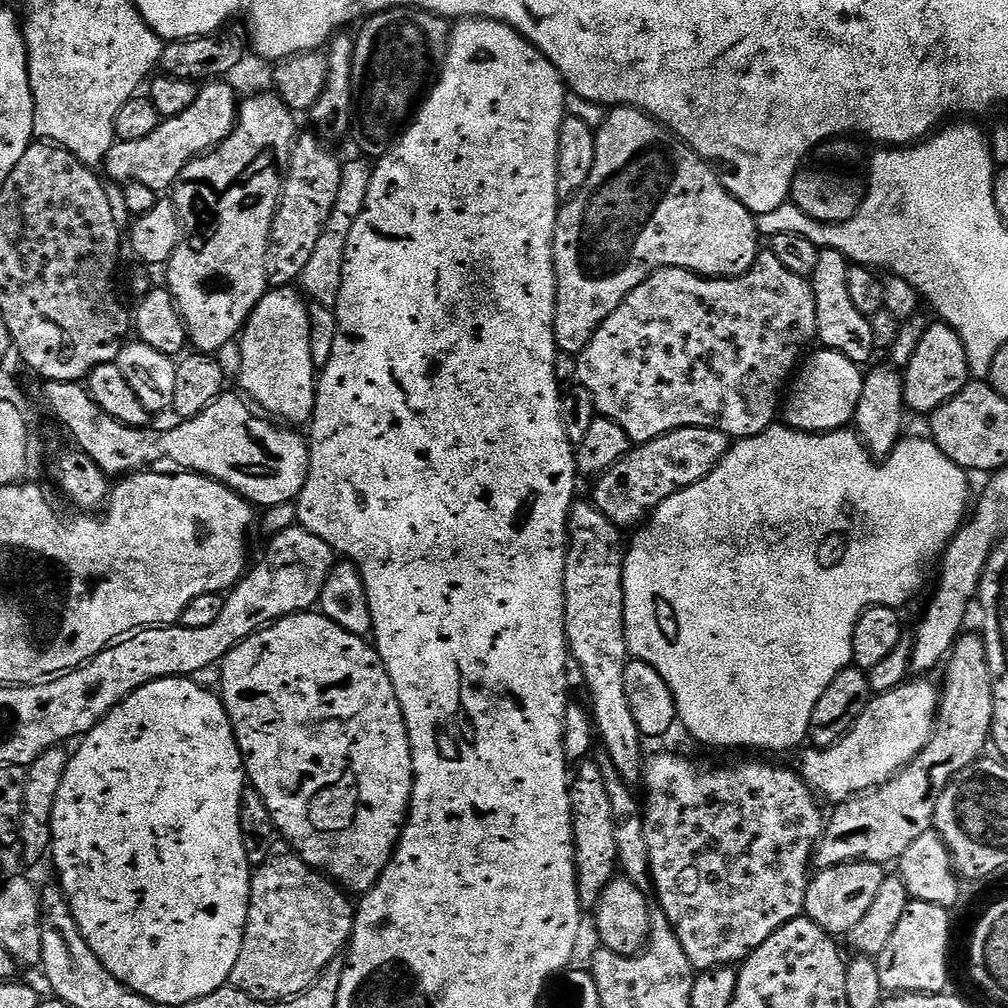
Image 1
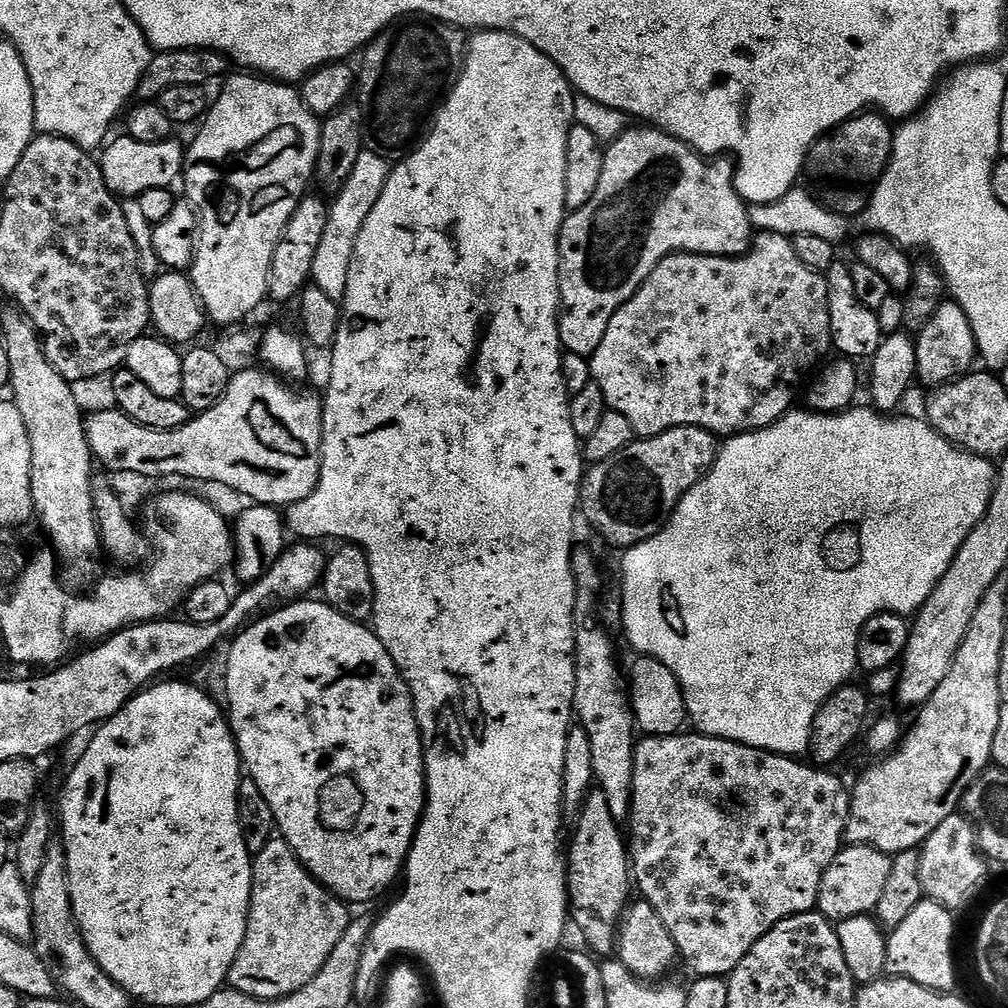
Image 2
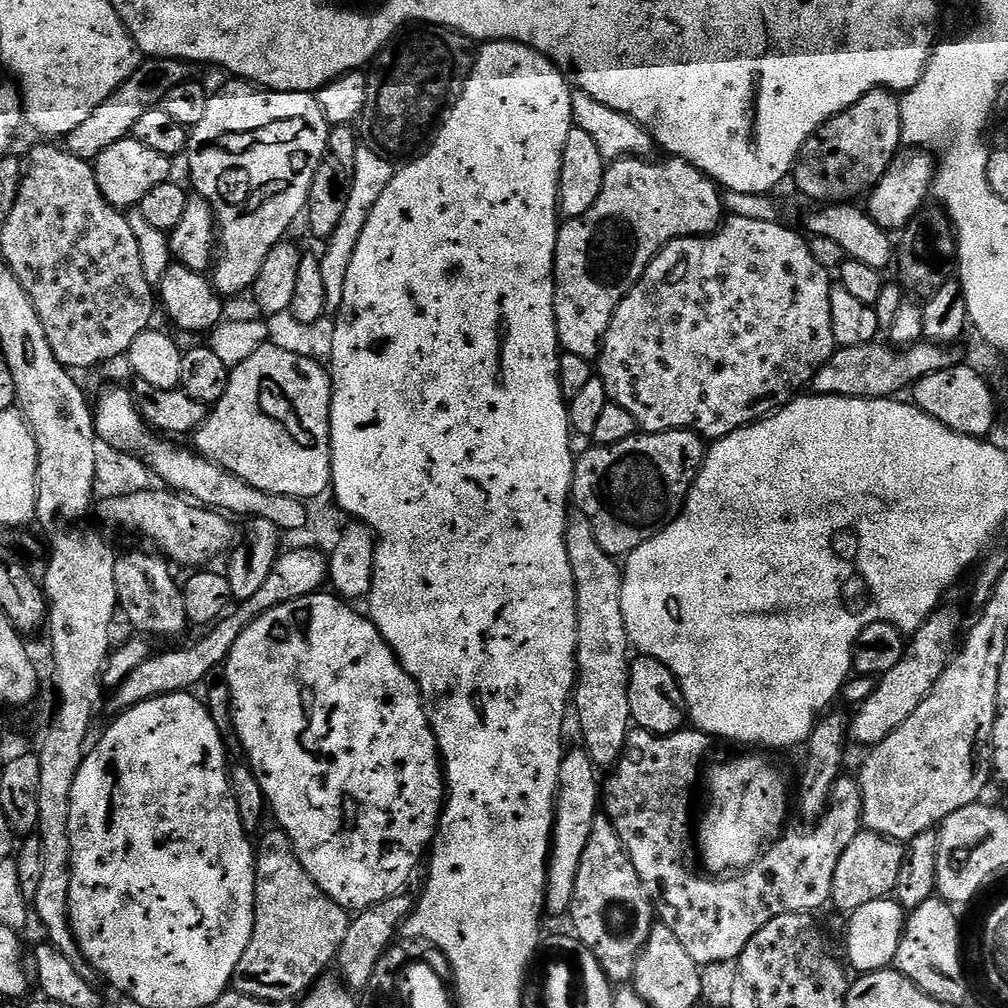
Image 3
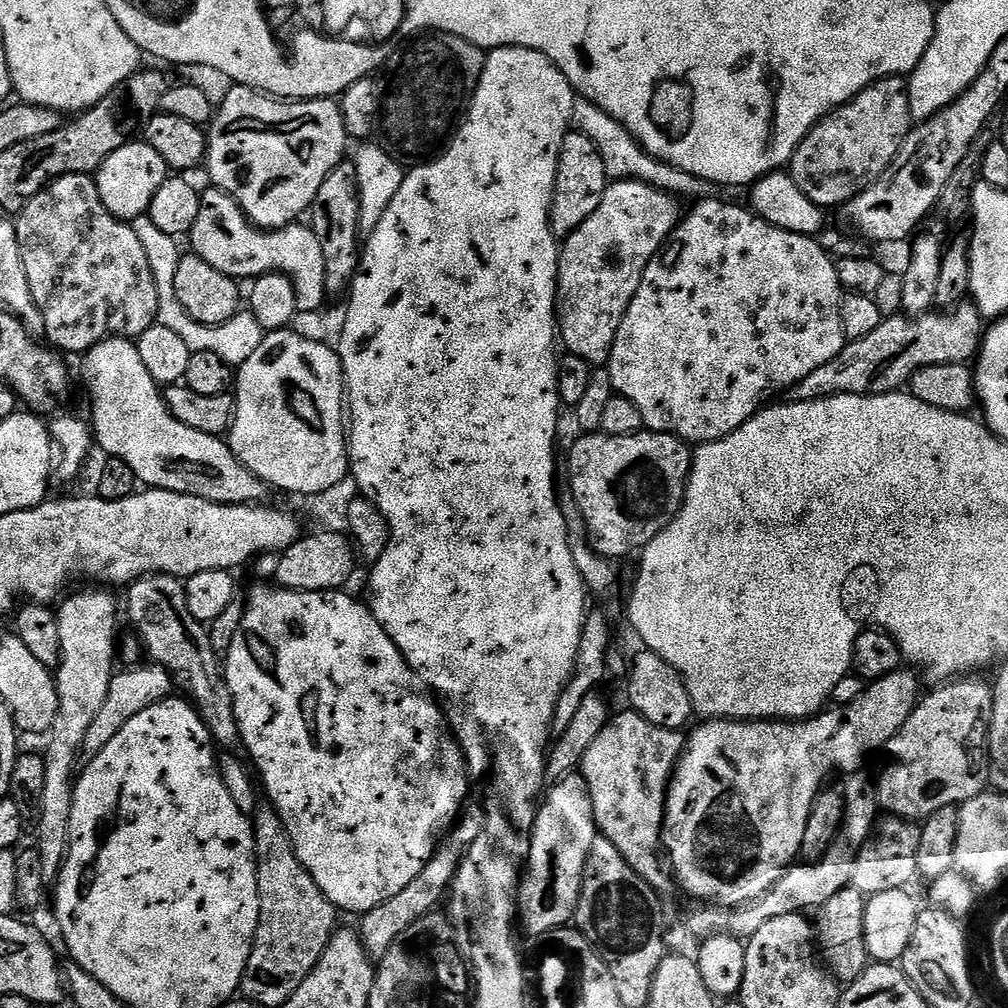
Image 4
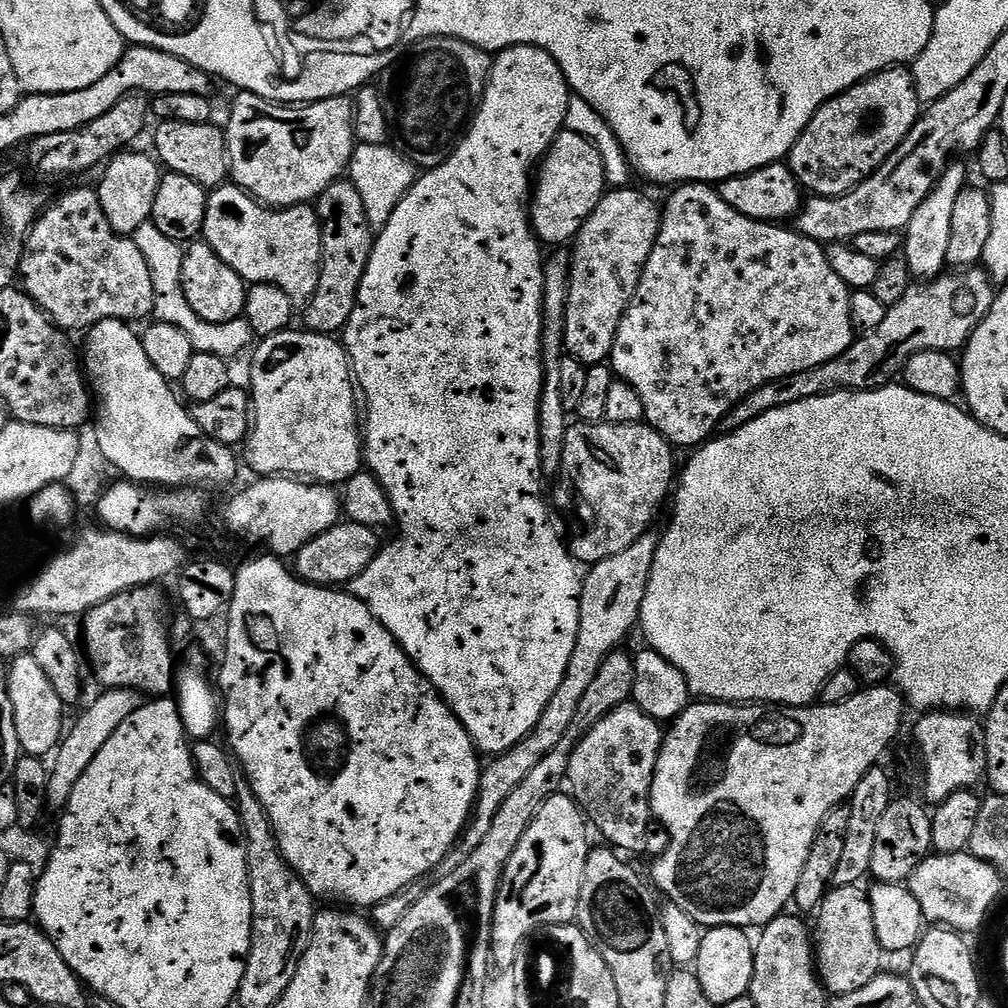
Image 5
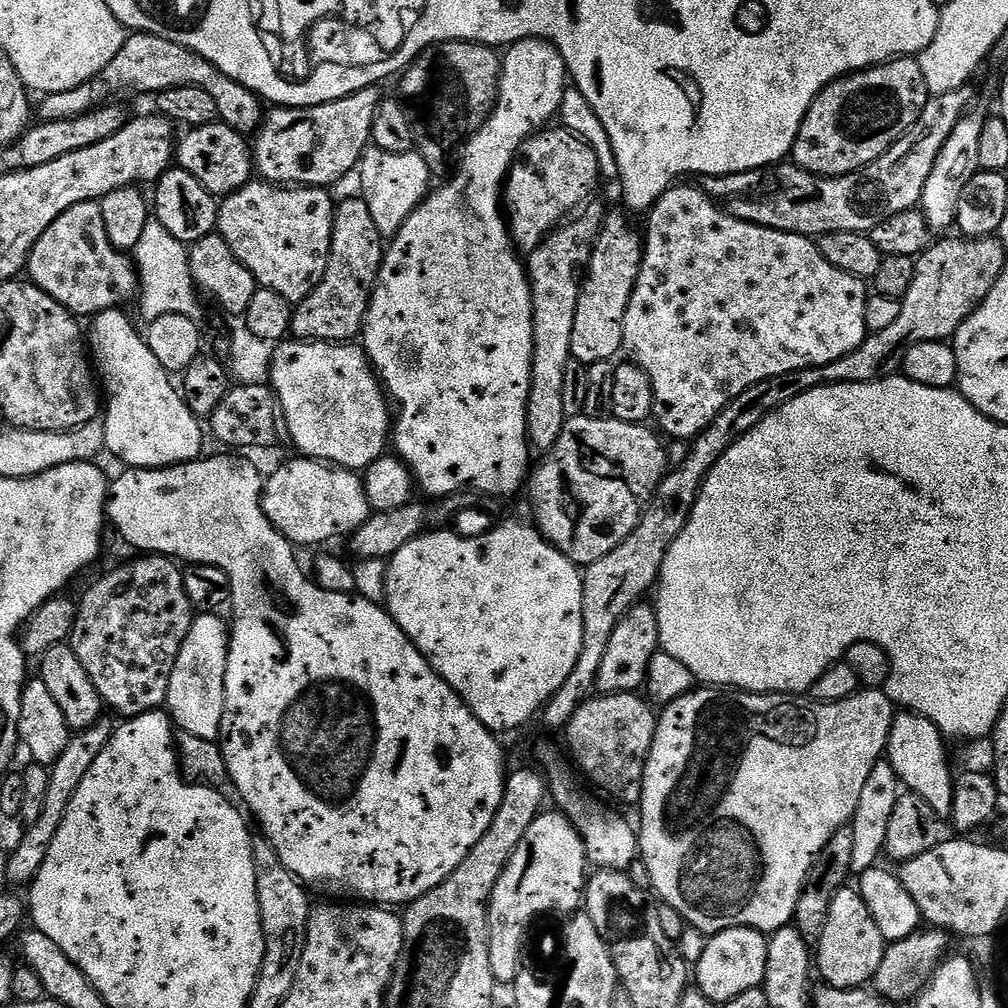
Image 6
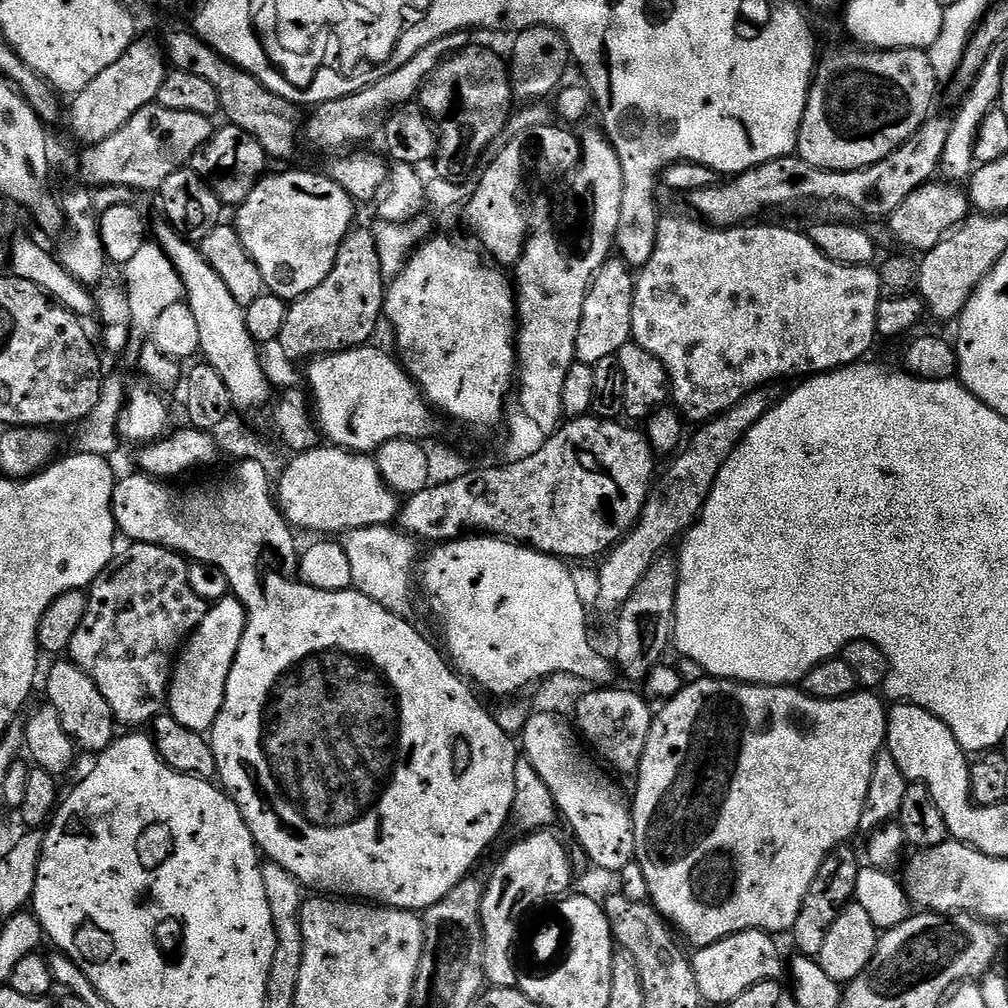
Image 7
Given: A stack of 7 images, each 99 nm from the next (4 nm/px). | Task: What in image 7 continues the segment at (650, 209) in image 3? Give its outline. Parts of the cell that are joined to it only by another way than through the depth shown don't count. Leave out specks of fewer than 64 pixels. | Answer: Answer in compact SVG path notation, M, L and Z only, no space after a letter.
M609 258L592 277L586 302L582 306L582 322L578 326L578 342L576 343L576 358L579 363L595 365L602 362L602 358L610 358L622 350L632 340L632 311L634 310L634 290L636 281L633 269L629 268L619 258Z

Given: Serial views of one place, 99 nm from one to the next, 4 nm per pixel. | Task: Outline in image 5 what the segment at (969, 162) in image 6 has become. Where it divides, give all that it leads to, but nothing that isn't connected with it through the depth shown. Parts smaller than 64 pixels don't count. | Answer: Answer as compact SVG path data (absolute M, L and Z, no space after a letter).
M949 163L948 169L944 171L926 202L922 202L918 210L914 210L914 218L910 218L902 236L902 259L908 263L913 277L924 282L941 275L948 263L946 249L950 247L950 221L954 215L954 201L969 183L967 166L956 163Z

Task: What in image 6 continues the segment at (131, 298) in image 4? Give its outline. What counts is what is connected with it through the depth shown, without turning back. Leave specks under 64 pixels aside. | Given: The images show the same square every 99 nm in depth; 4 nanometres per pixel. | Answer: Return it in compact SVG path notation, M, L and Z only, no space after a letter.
M94 200L70 206L70 210L38 238L28 255L26 276L77 318L93 318L102 311L119 309L138 292L138 273L133 257L118 251L110 238L106 238L102 210Z

